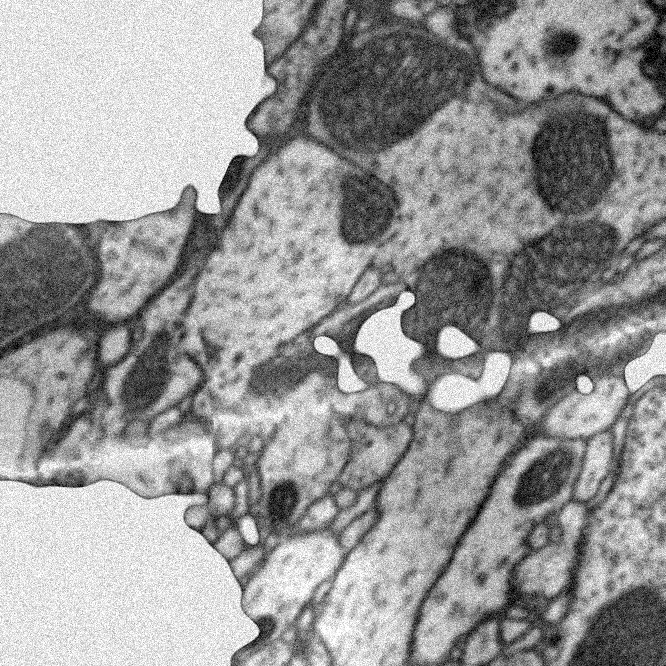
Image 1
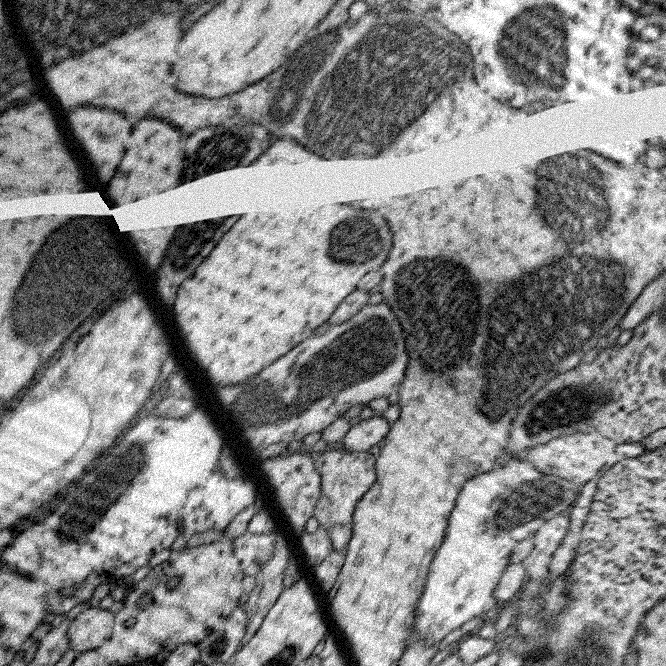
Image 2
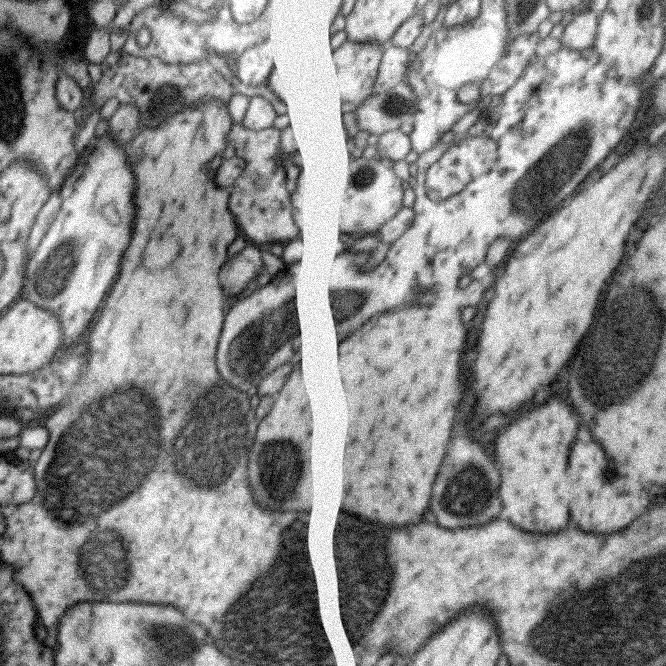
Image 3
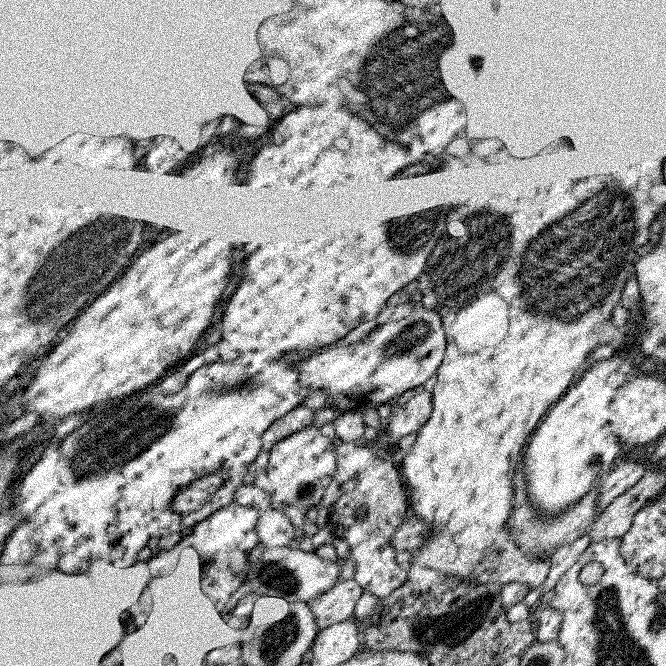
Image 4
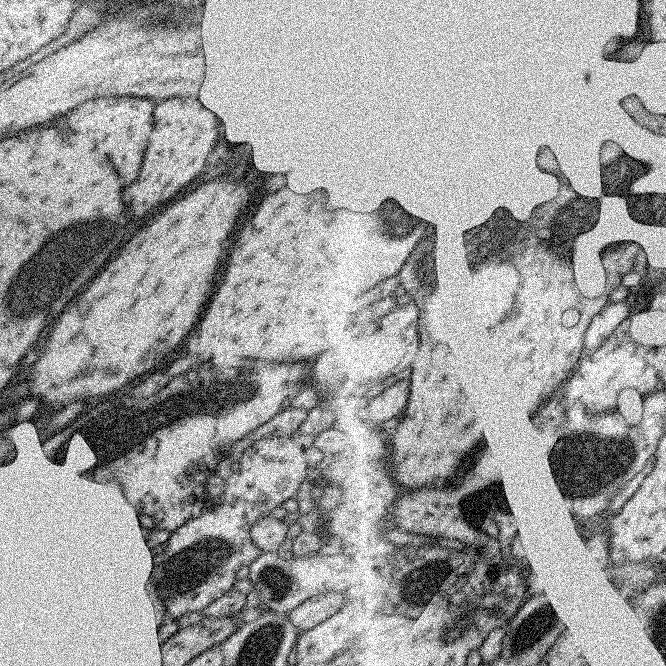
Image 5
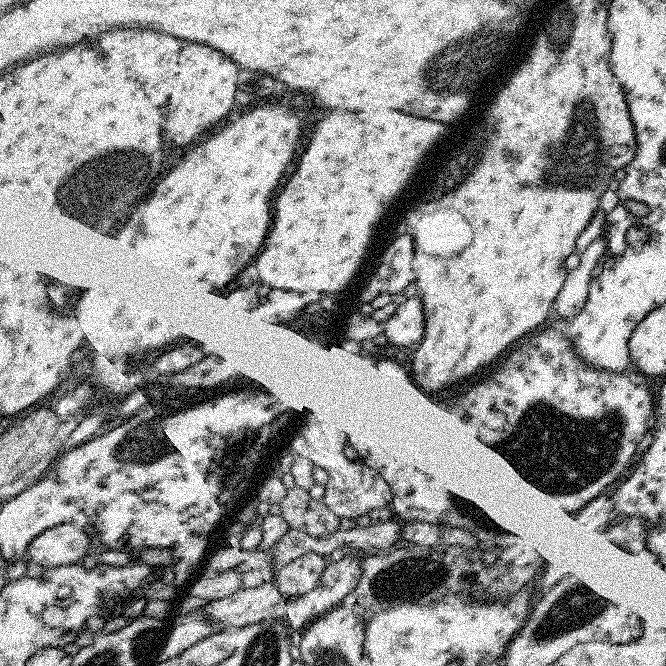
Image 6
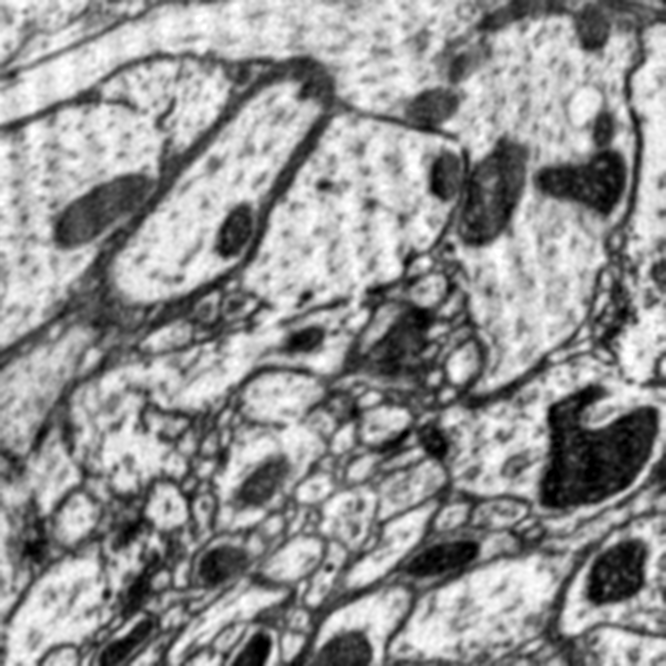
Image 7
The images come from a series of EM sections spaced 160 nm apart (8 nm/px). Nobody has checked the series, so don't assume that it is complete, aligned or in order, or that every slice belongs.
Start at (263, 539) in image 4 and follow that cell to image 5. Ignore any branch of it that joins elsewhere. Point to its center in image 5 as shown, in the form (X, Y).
(267, 534)

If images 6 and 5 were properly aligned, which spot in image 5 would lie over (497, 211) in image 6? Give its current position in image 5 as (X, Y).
(536, 260)

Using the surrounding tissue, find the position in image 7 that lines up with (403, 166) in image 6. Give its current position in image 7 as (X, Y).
(383, 176)

